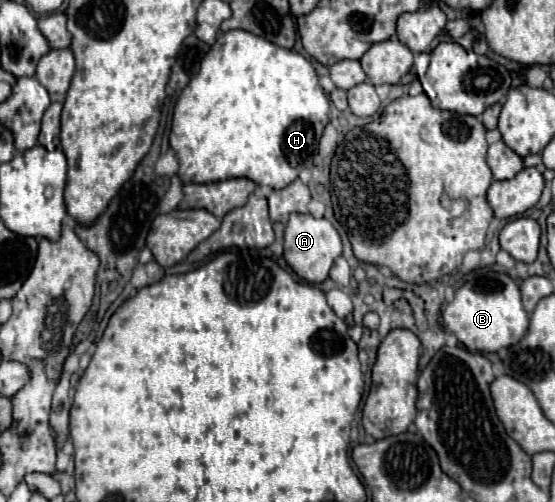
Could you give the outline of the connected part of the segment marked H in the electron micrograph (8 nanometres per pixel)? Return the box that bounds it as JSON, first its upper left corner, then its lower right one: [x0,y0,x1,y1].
[170,30,330,190]

